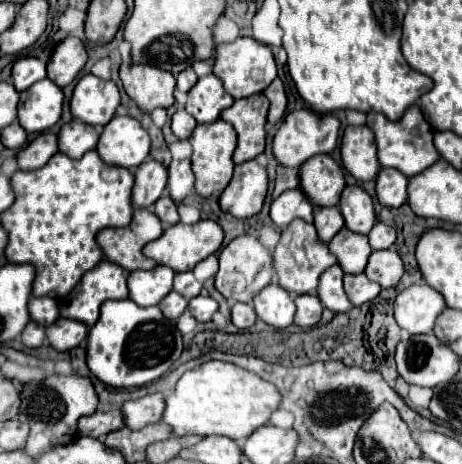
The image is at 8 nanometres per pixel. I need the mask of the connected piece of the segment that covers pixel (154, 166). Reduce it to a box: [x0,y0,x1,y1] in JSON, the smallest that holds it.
[132,159,168,209]

